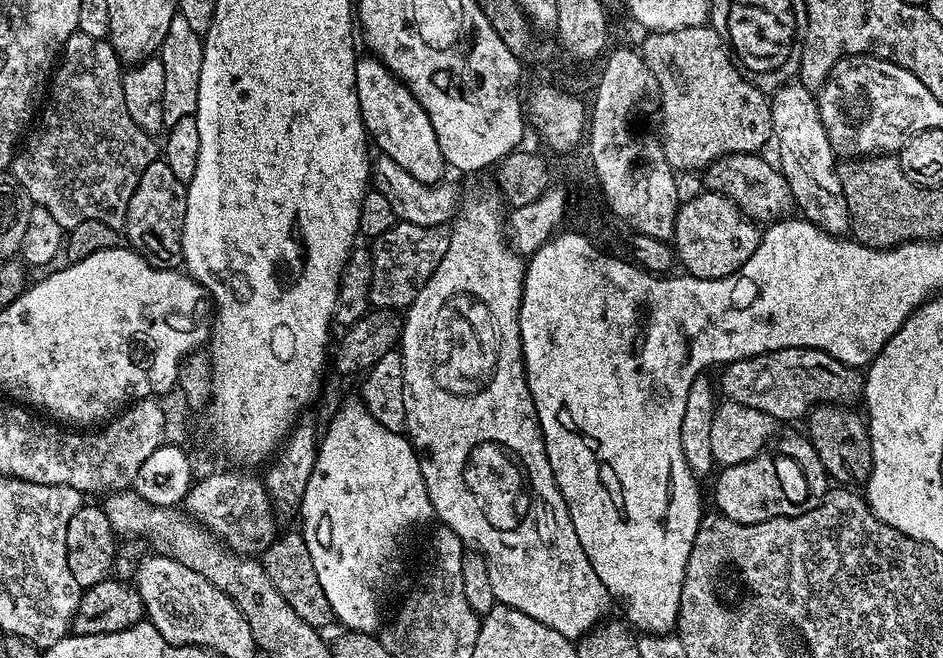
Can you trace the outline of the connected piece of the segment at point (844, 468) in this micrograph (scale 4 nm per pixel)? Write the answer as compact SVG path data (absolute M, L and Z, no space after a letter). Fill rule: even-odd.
M818 404L806 417L808 441L814 446L829 477L840 486L856 486L859 480L860 483L867 481L872 469L868 422L856 410L847 404Z

